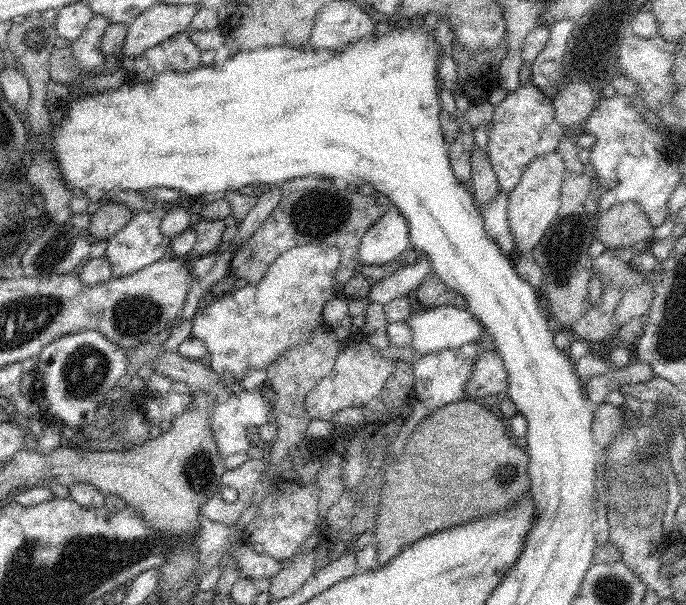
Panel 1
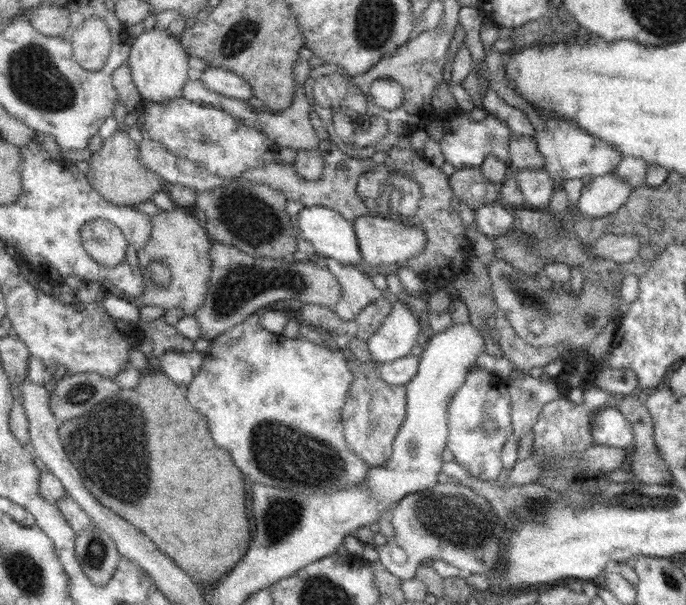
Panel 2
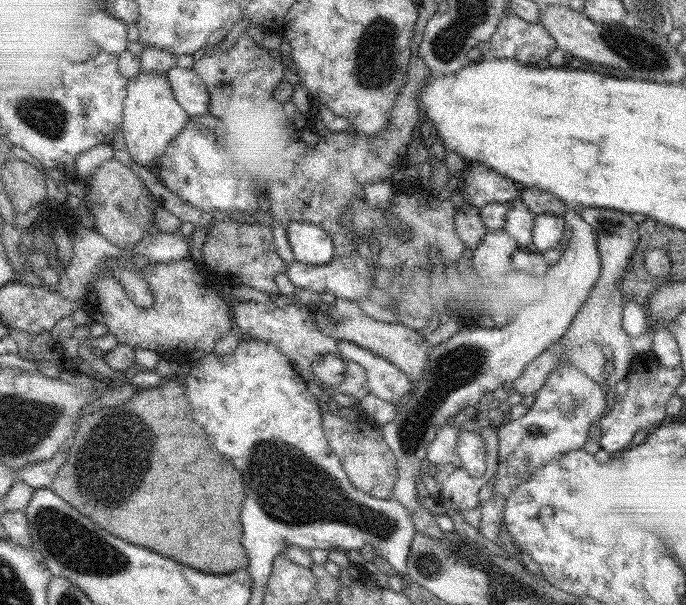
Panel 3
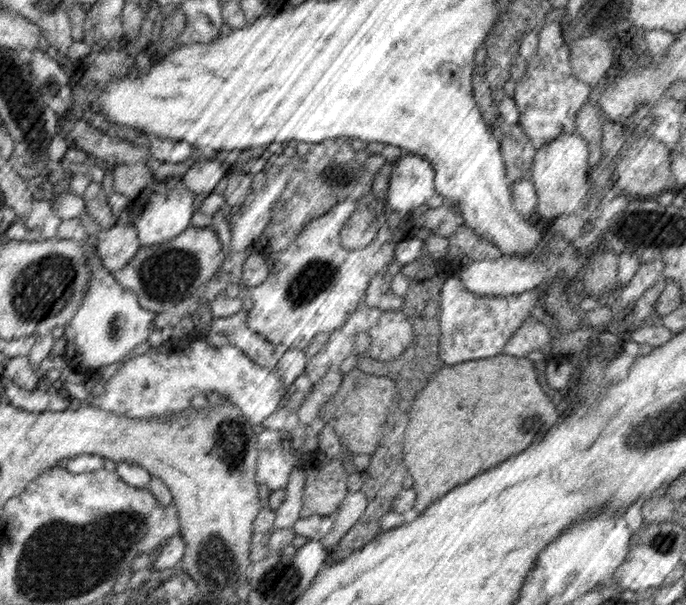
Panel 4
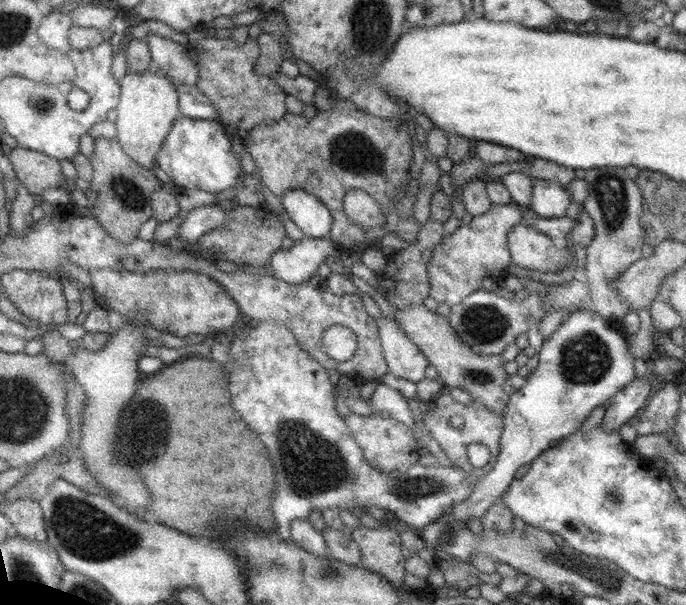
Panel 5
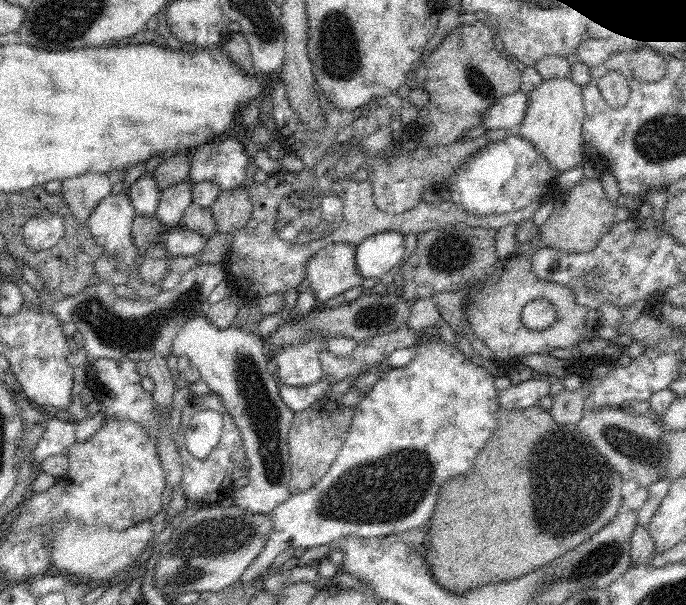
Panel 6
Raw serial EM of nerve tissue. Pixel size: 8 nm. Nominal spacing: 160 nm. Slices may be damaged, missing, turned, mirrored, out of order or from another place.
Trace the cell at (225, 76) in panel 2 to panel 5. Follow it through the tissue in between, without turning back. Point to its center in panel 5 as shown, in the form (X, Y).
(178, 62)

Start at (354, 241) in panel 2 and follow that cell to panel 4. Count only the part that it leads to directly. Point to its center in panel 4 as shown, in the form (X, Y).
(410, 184)

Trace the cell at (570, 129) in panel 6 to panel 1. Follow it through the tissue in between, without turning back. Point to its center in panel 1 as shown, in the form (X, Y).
(531, 205)

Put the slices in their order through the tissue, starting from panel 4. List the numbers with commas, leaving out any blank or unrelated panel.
4, 1, 5, 3, 6, 2

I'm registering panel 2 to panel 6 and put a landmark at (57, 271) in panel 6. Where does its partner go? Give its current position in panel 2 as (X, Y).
(641, 262)

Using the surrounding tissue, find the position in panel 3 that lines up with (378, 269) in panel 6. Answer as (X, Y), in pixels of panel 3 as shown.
(316, 269)

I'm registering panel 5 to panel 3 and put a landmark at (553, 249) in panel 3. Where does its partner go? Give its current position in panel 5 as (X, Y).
(556, 211)

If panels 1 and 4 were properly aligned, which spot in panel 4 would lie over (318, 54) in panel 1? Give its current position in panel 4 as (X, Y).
(342, 11)

